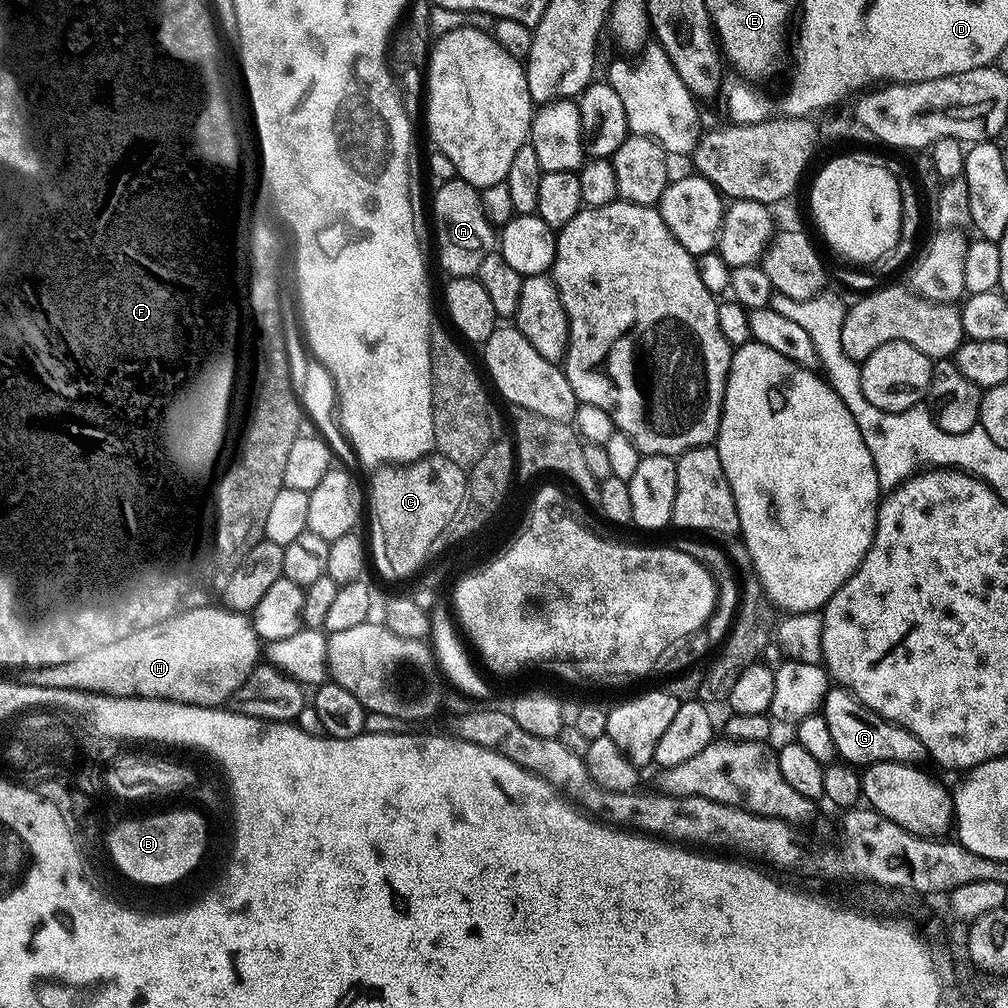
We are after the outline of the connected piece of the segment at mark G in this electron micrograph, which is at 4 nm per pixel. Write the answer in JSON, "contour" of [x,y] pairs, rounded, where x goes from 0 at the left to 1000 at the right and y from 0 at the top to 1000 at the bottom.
{"contour":[[[822,682],[816,691],[815,709],[823,724],[823,732],[829,741],[829,750],[845,760],[860,760],[871,756],[905,758],[914,751],[918,751],[916,736],[907,732],[903,724],[892,722],[884,714],[872,710],[870,706],[864,706],[839,683]]]}

